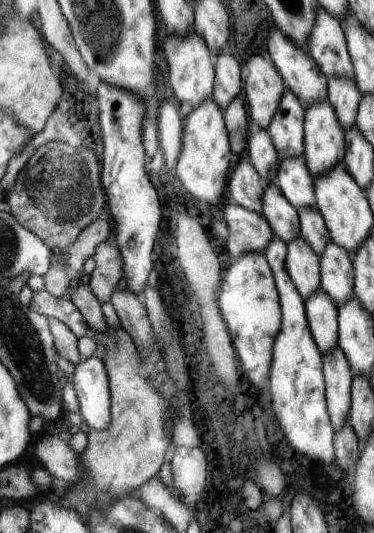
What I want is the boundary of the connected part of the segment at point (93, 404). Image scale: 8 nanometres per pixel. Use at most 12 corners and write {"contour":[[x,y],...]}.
{"contour":[[92,356],[73,382],[84,424],[107,430],[112,416],[106,366]]}

